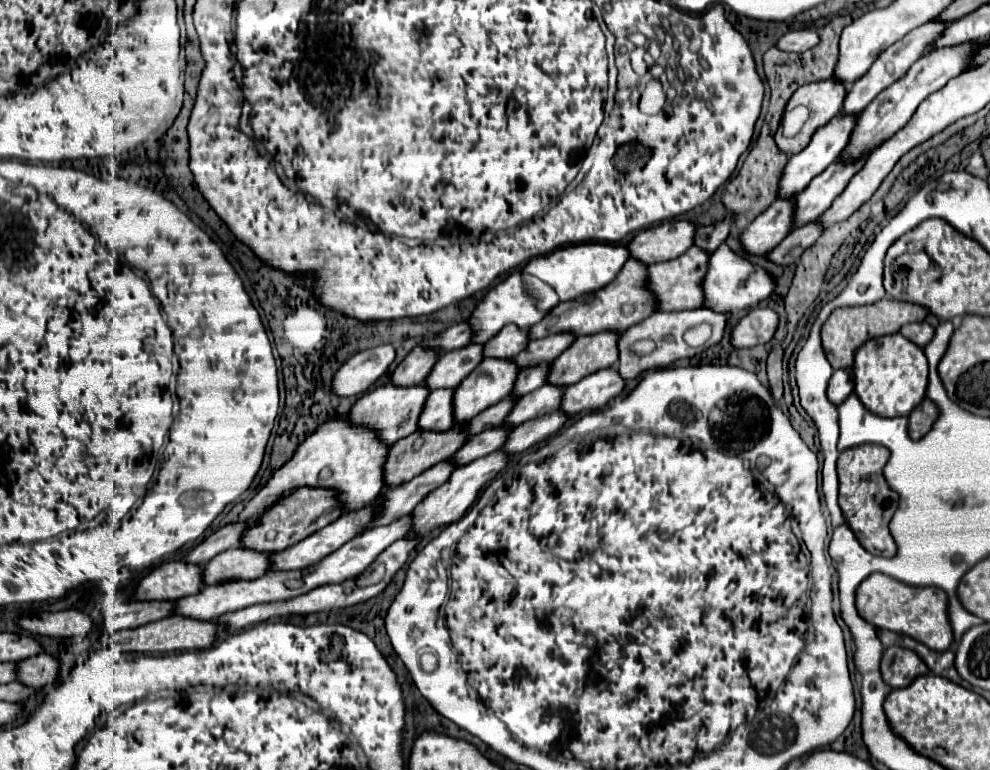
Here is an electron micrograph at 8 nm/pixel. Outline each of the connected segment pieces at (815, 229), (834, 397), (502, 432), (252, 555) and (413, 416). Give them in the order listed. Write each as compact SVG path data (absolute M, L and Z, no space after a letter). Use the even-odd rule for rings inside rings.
M815 222L797 228L793 232L789 232L789 236L785 236L785 240L781 244L777 244L777 248L773 248L767 254L767 260L779 266L791 266L797 264L801 254L815 244L815 240L821 236L821 226L817 226Z
M835 370L831 380L829 380L829 388L827 388L827 398L839 406L849 394L853 392L853 376L849 370Z
M497 426L497 428L489 428L481 434L475 434L471 436L455 454L453 454L453 460L457 460L455 466L465 466L481 456L487 456L489 452L493 450L499 450L507 438L509 430L503 428L503 426Z
M229 548L203 566L203 584L253 580L269 570L269 554L247 548Z
M385 384L375 388L373 392L363 394L349 412L349 422L353 426L361 428L373 428L379 434L379 440L387 446L393 446L397 440L413 434L417 430L417 420L423 410L425 398L429 396L429 390L423 384L411 386L411 388L399 388L393 384Z

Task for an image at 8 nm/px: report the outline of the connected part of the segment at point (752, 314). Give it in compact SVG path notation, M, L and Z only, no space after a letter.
M753 308L731 330L731 344L735 348L753 348L767 344L777 330L777 312L771 308Z

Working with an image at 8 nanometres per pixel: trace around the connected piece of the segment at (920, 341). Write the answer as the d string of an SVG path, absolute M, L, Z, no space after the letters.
M913 322L913 324L905 324L899 332L901 332L905 338L909 338L911 342L915 342L919 348L925 348L925 346L931 342L933 334L935 334L935 330L933 330L927 322Z

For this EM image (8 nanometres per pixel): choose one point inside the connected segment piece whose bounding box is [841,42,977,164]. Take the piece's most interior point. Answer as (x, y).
(892, 109)

